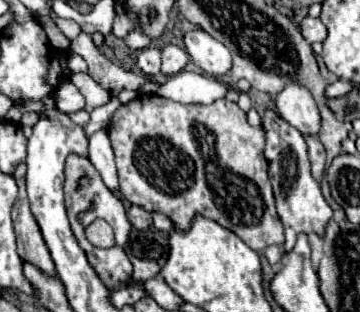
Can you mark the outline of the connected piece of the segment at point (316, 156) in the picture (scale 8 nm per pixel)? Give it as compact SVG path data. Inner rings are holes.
M305 136L305 140L309 146L309 160L313 166L313 178L317 182L321 182L321 178L325 174L325 148L315 136Z

